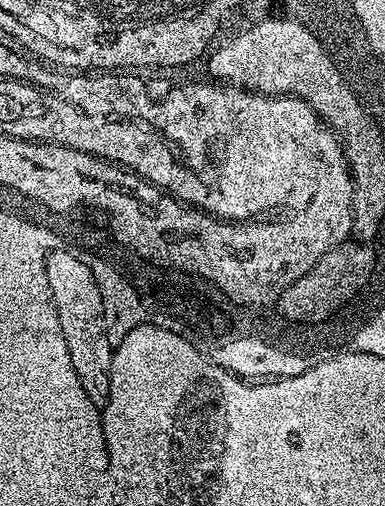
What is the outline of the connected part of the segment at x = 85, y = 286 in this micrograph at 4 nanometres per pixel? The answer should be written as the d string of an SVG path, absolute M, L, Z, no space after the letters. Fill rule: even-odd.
M56 252L51 259L51 272L57 273L57 281L49 284L52 293L61 293L61 301L53 301L59 315L64 342L71 355L72 366L83 383L88 397L98 405L104 404L110 393L110 373L113 362L113 343L105 329L105 312L102 310L102 295L99 293L95 277L90 274L87 265L75 255ZM65 277L65 285L61 285Z

